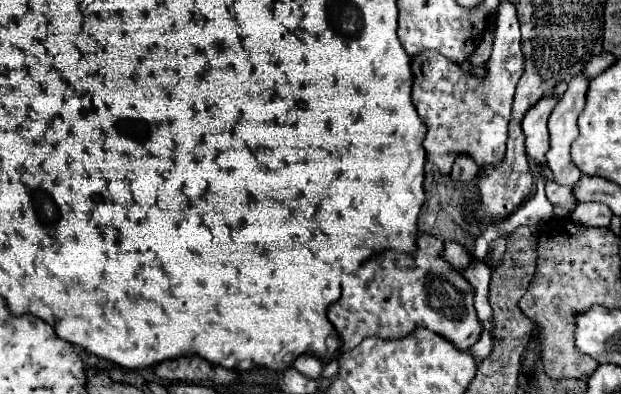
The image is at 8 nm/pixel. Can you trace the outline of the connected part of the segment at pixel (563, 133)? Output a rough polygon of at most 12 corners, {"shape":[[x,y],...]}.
{"shape":[[578,74],[550,114],[546,154],[554,182],[574,186],[580,170],[570,144],[584,110],[588,78]]}

